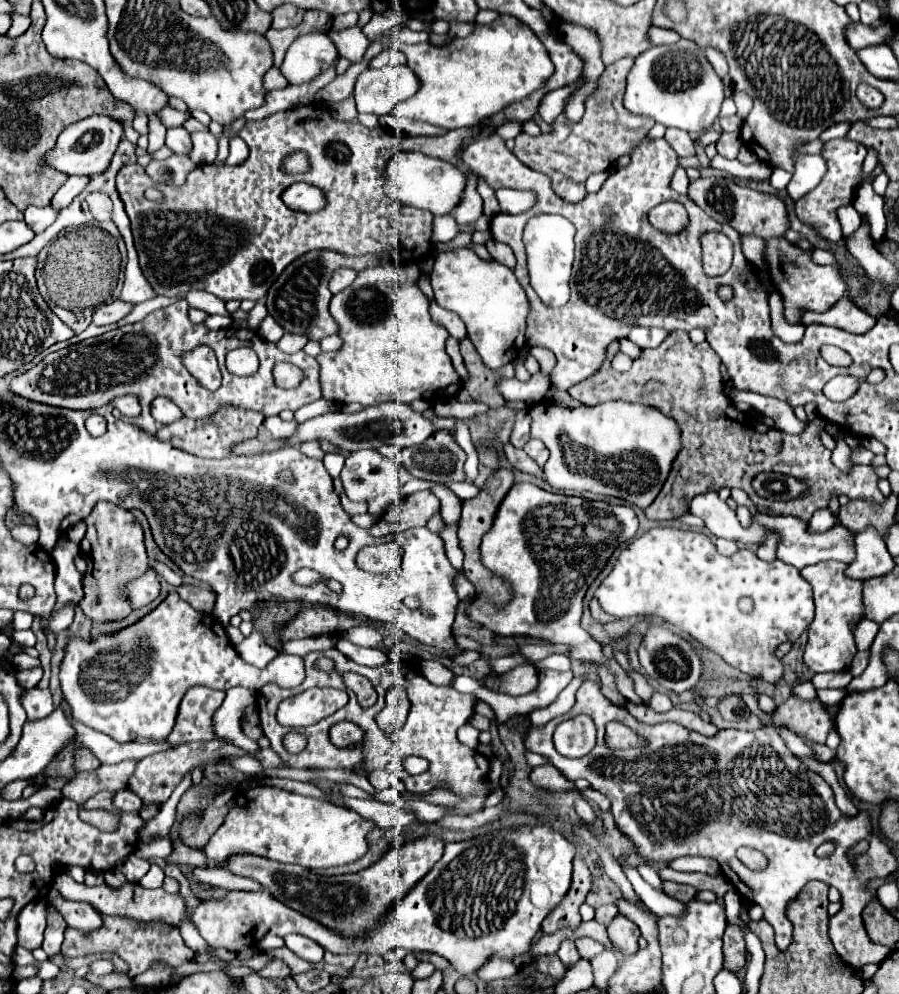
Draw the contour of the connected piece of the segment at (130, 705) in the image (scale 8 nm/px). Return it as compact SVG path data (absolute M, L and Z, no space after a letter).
M170 592L166 600L160 602L150 614L118 632L100 634L92 640L72 636L70 642L64 646L60 682L62 694L72 706L74 718L84 722L86 726L108 734L116 742L162 742L174 728L178 704L188 688L202 684L220 690L228 690L232 686L246 686L250 690L258 690L266 682L278 682L282 688L296 688L304 682L304 658L280 654L264 670L258 670L240 658L232 642L228 640L224 626L218 620L196 612L188 602L178 596L178 592Z

